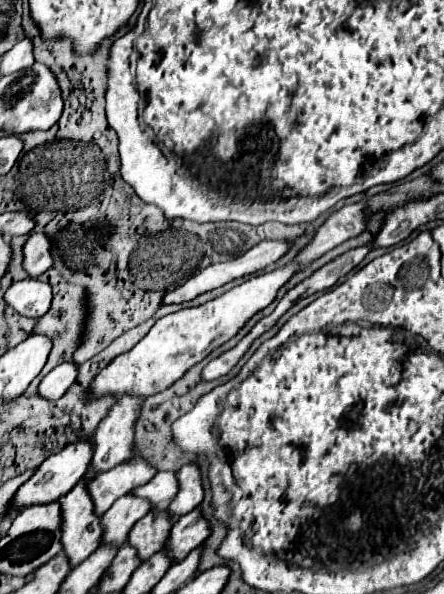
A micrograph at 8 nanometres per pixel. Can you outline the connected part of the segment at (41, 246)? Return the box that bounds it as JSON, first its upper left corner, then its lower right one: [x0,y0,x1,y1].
[22,233,52,279]

